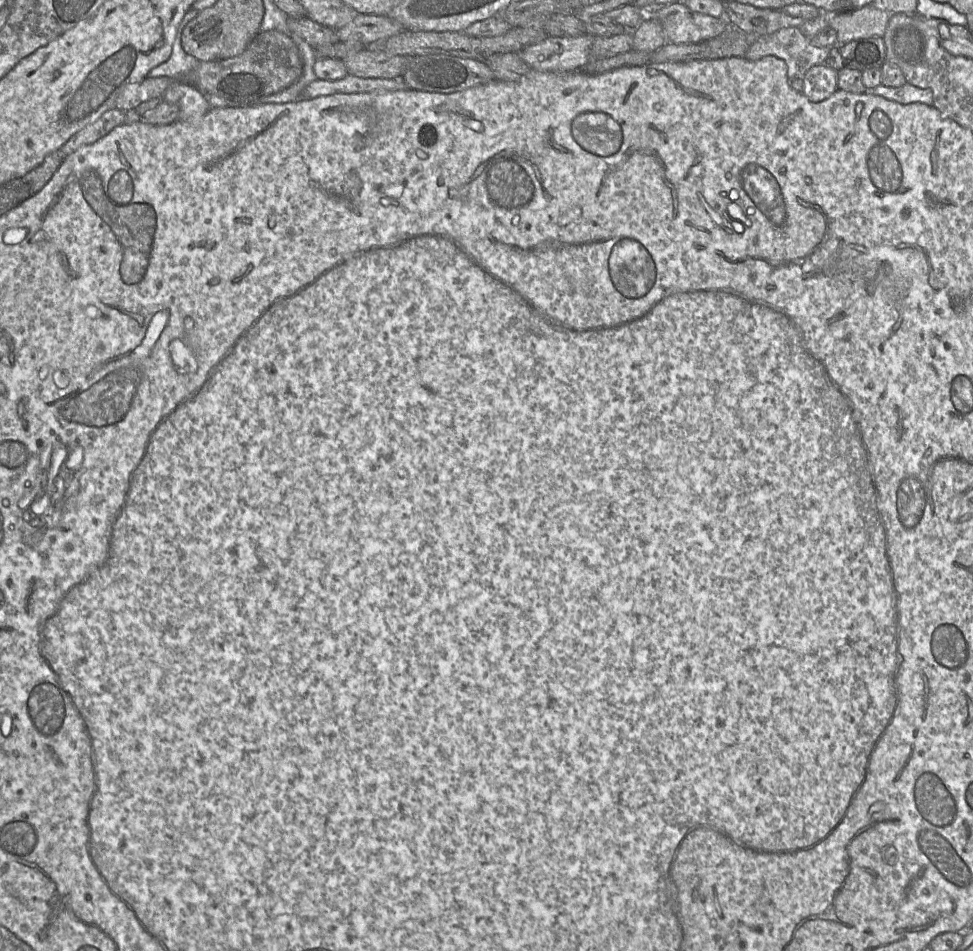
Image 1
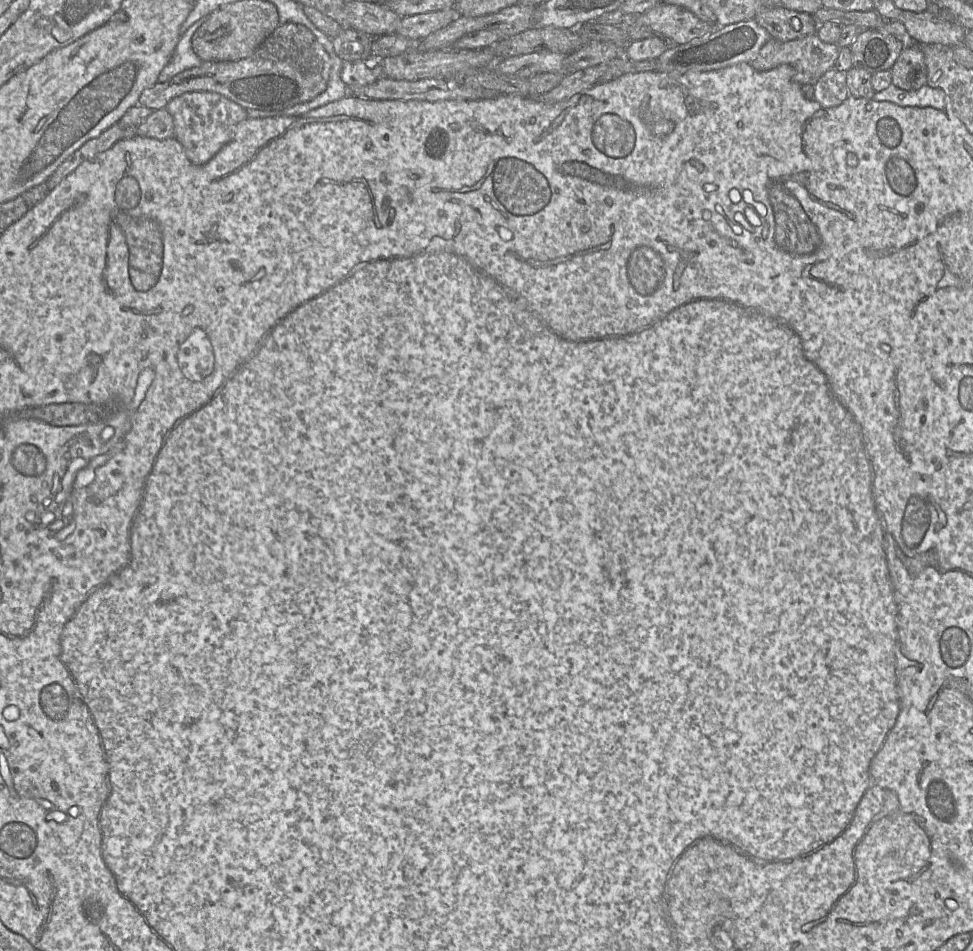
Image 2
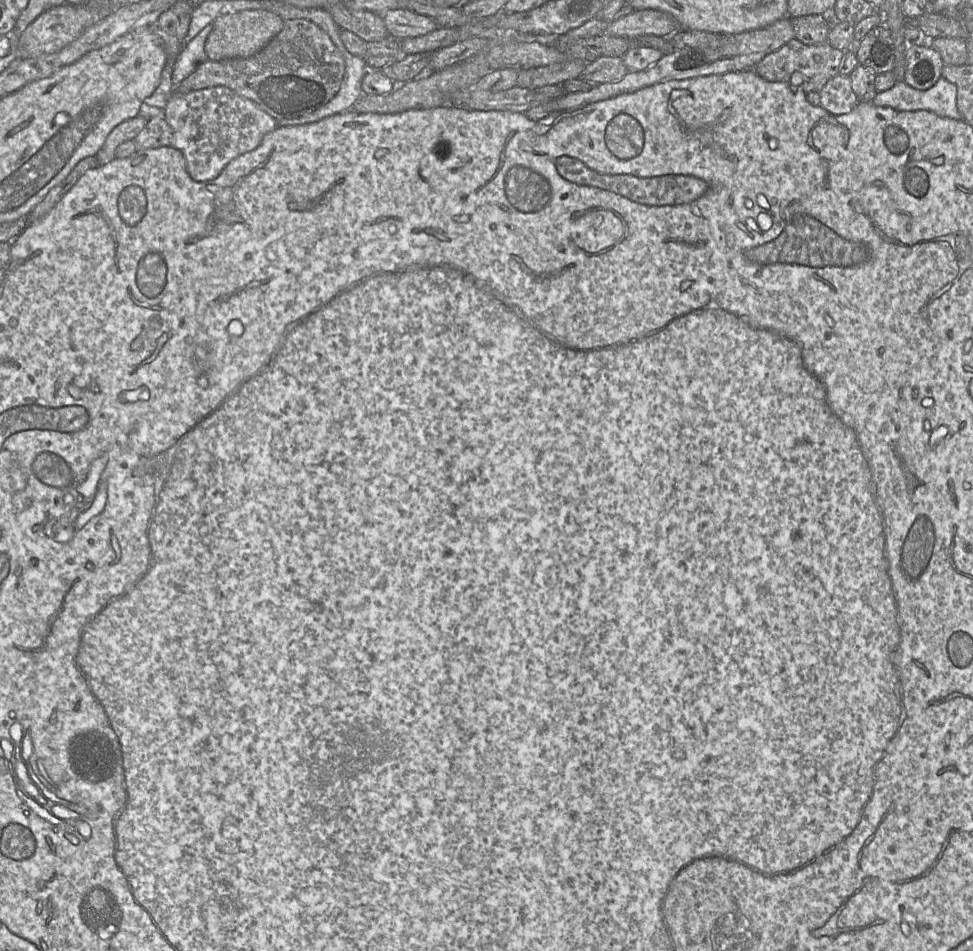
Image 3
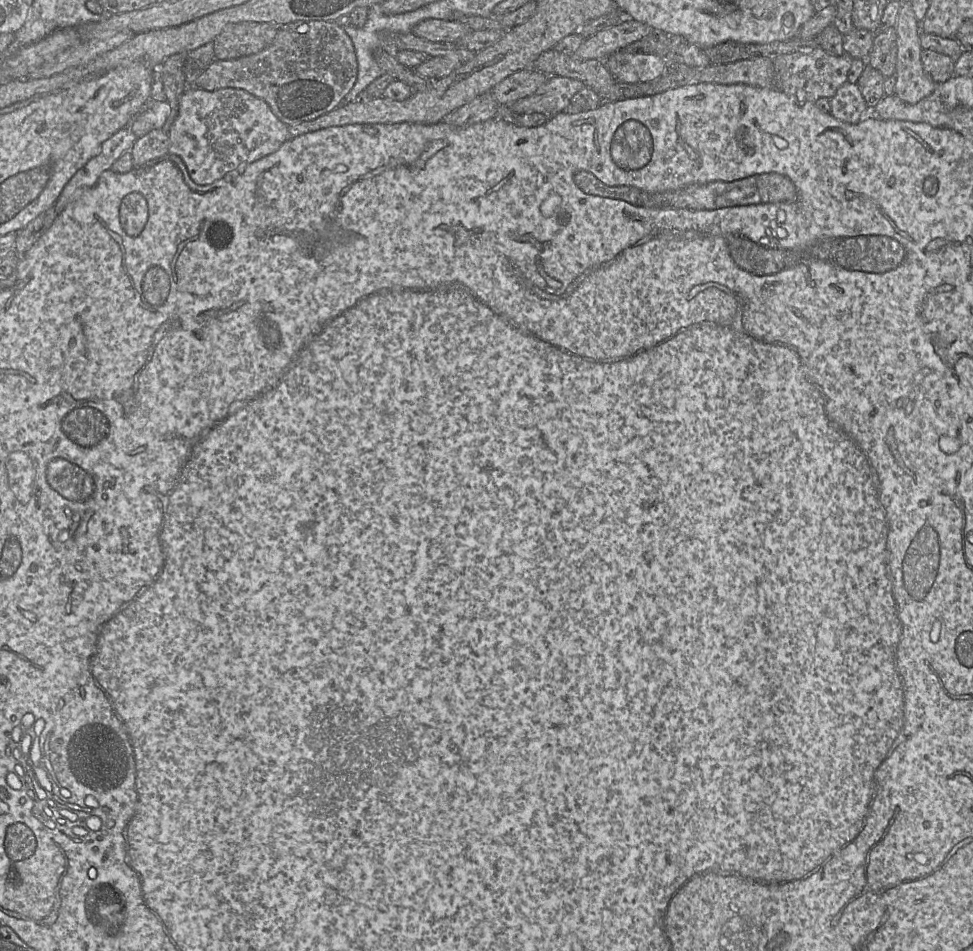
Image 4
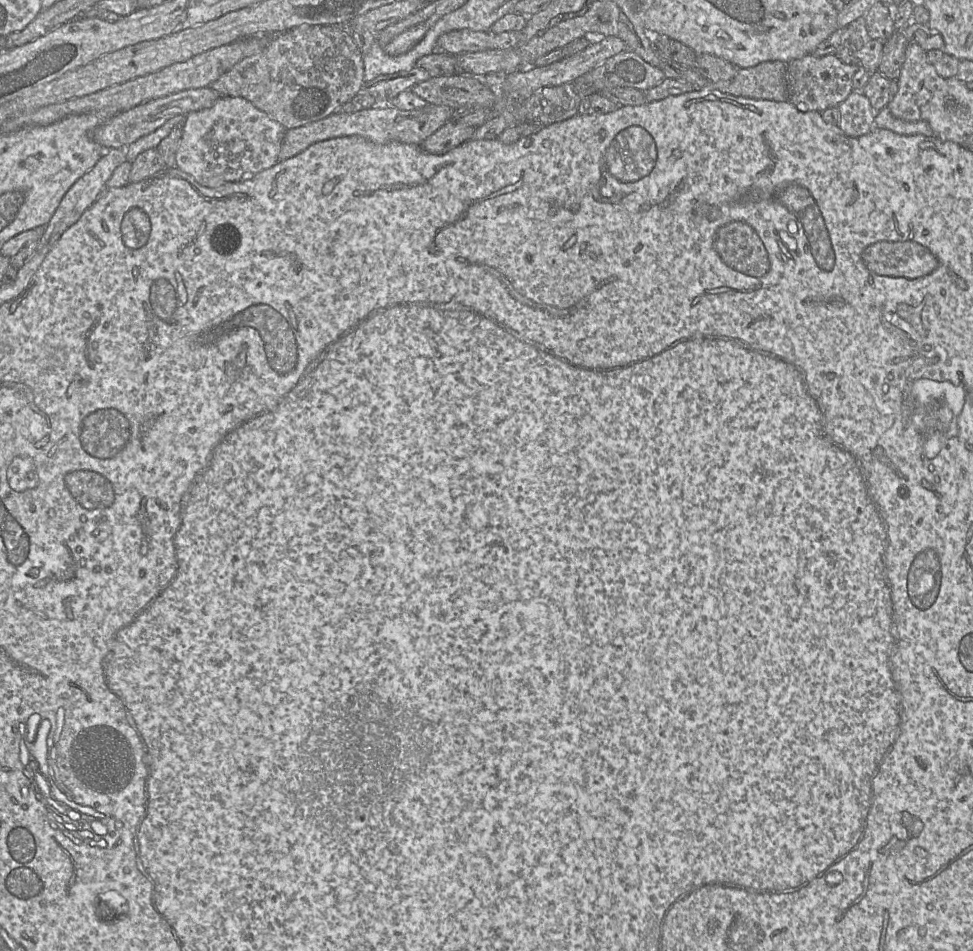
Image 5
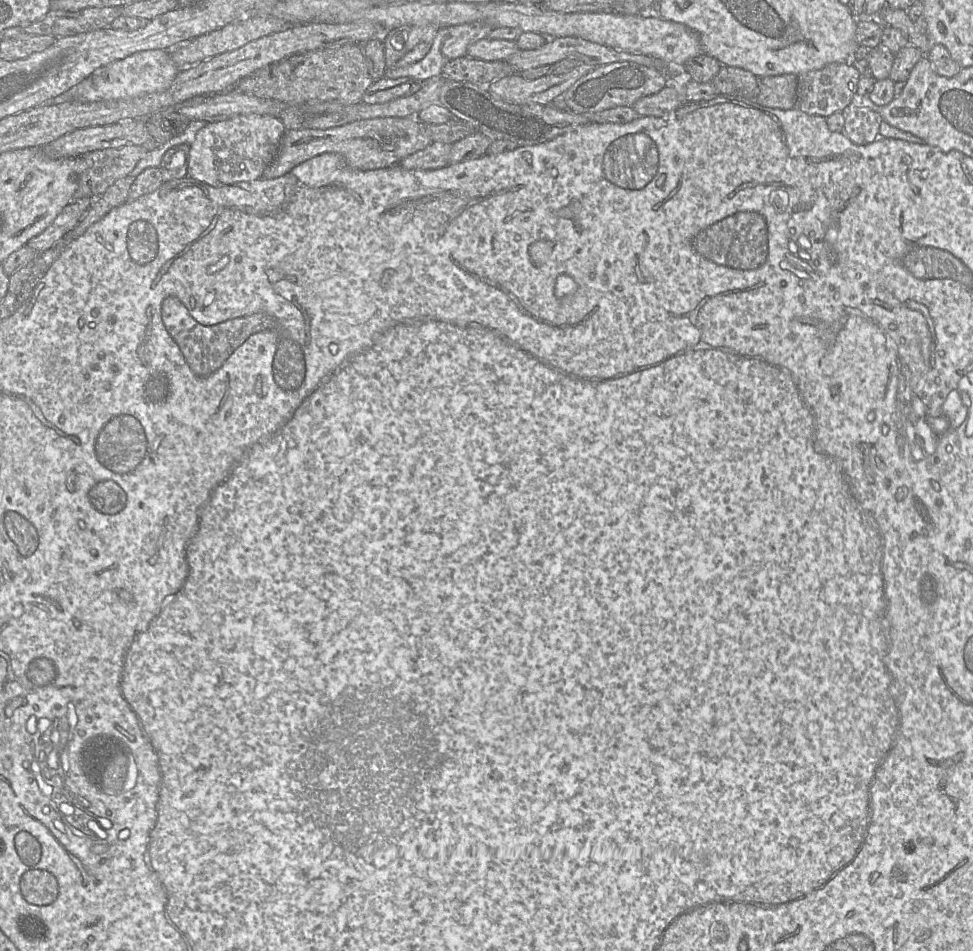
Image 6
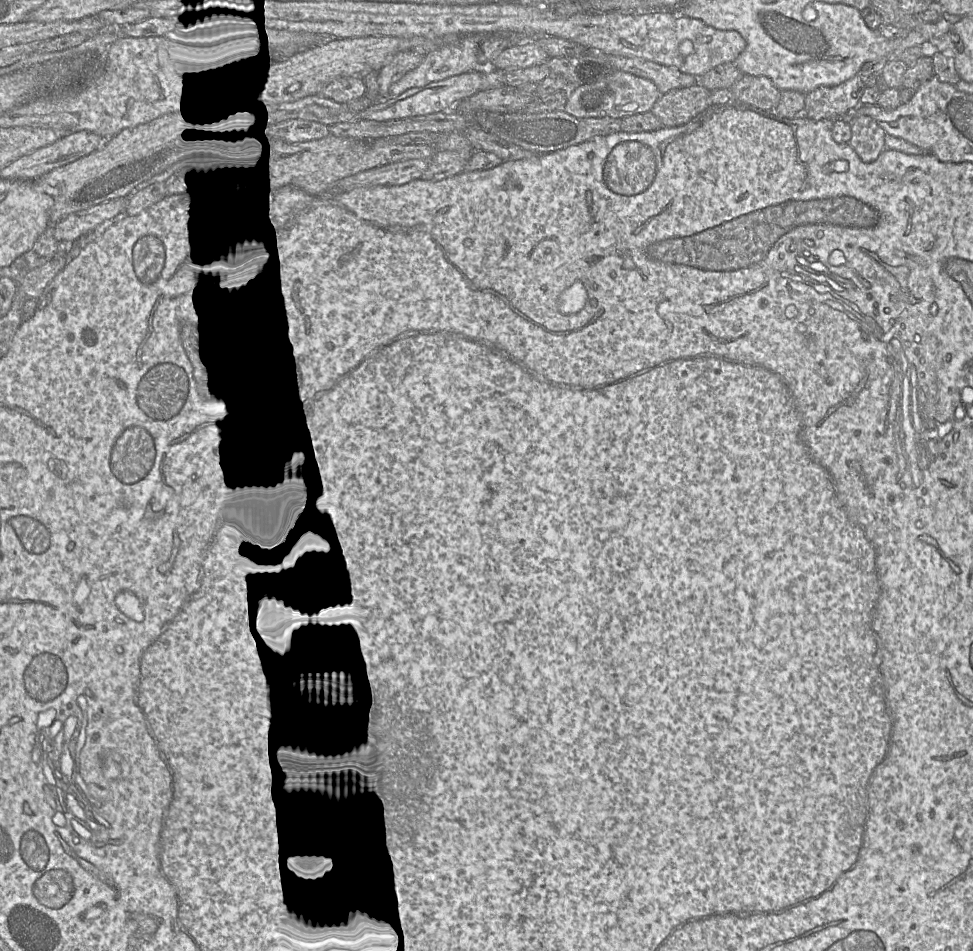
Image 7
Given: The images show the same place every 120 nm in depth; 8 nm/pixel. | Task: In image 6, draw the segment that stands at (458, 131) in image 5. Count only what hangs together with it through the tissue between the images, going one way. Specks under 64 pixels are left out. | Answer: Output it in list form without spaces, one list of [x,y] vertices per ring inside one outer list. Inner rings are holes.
[[[432,142],[426,148],[419,150],[396,166],[410,171],[433,171],[449,165],[452,144]]]

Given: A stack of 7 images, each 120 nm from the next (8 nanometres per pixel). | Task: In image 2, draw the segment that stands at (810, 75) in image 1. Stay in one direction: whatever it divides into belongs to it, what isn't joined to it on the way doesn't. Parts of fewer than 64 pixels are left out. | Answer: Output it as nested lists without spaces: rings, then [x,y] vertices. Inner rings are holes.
[[[828,70],[814,84],[814,99],[822,107],[832,108],[842,104],[850,96],[846,84],[846,72]]]

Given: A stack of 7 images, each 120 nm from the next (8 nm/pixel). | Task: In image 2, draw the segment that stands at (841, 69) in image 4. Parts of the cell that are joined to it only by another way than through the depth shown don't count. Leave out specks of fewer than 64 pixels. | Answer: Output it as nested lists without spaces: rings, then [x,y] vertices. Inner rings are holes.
[[[816,34],[785,42],[771,38],[750,65],[757,71],[768,71],[782,64],[790,65],[795,70],[794,81],[801,87],[804,84],[814,85],[824,73],[833,69],[839,53],[840,48],[836,44],[825,43]]]

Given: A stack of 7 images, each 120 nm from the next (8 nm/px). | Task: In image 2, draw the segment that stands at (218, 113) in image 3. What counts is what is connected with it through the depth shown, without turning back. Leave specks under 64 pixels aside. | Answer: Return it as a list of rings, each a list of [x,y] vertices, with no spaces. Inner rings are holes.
[[[194,91],[173,98],[165,107],[173,118],[174,138],[184,147],[189,161],[202,165],[212,159],[234,136],[236,126],[249,118],[247,110],[228,98],[209,91]]]

